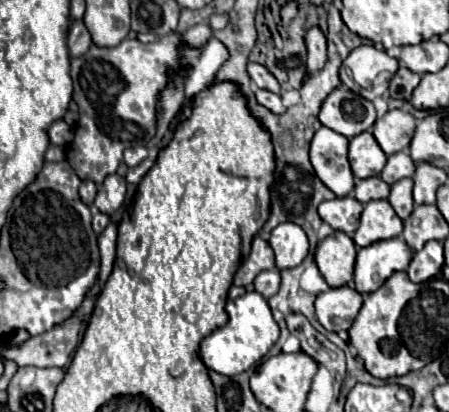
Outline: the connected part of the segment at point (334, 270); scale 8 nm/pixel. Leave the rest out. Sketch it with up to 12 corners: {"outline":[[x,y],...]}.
{"outline":[[345,232],[319,242],[315,264],[339,288],[353,280],[355,242]]}

